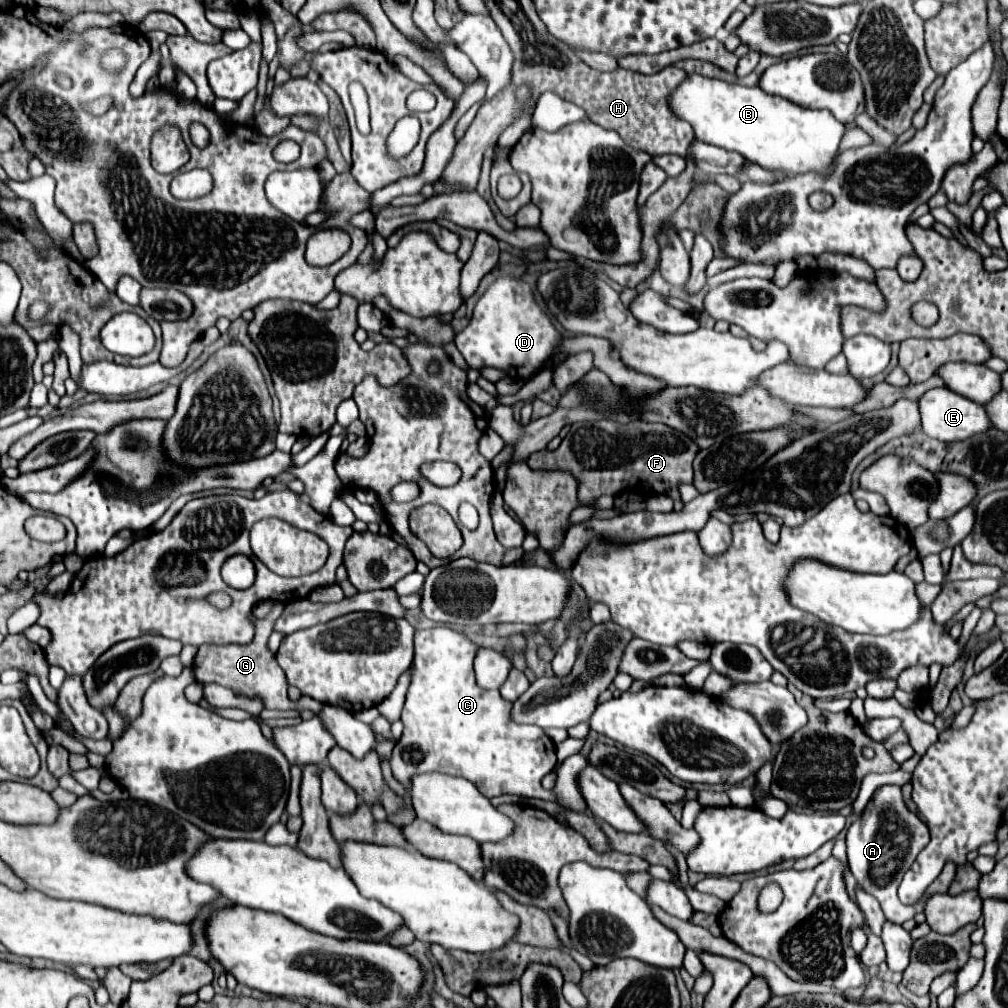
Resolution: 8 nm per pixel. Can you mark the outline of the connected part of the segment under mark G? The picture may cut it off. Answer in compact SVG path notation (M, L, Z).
M273 603L273 609L269 611L267 617L257 619L253 617L253 625L255 625L255 637L251 643L247 645L201 645L199 653L195 657L195 675L199 683L219 683L225 685L229 689L233 689L235 693L245 693L249 697L261 697L265 701L267 709L294 709L299 712L302 710L311 710L315 714L323 708L323 704L314 699L302 696L298 701L291 701L287 697L287 679L283 675L283 669L277 665L275 655L271 655L267 641L269 635L275 627L275 621L281 617L283 613L283 603Z

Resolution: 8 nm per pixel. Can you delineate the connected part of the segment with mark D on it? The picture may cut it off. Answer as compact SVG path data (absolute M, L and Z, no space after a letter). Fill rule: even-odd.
M499 277L485 291L473 309L471 323L455 337L455 345L471 369L507 369L513 377L519 379L533 377L537 369L553 357L555 345L559 341L561 333L537 307L529 285L511 277Z

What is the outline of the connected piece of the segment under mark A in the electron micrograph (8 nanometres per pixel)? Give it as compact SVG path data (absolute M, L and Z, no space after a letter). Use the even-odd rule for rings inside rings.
M899 785L877 787L861 817L849 827L847 861L851 873L855 875L861 889L877 897L885 917L899 925L907 919L913 919L915 913L923 911L925 897L915 905L903 905L897 897L897 887L901 883L905 869L913 863L913 855L917 855L927 843L929 843L929 829L925 823L921 823L921 819L915 813L907 809Z

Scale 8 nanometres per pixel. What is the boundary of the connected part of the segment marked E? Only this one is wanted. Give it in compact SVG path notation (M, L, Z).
M935 387L925 391L919 397L919 413L921 413L921 431L927 437L939 439L939 441L963 441L979 431L987 431L991 427L989 419L985 417L985 411L981 405L977 405L971 399L965 399L963 395L945 389L945 387Z

